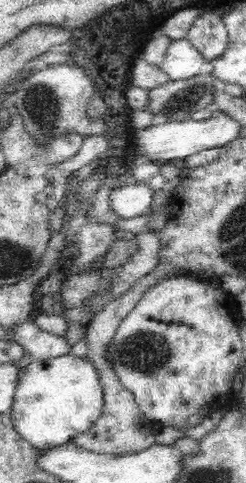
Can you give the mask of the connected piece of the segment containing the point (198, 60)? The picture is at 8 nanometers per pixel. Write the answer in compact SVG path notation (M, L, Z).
M186 37L169 44L160 68L173 80L201 75L205 58Z

